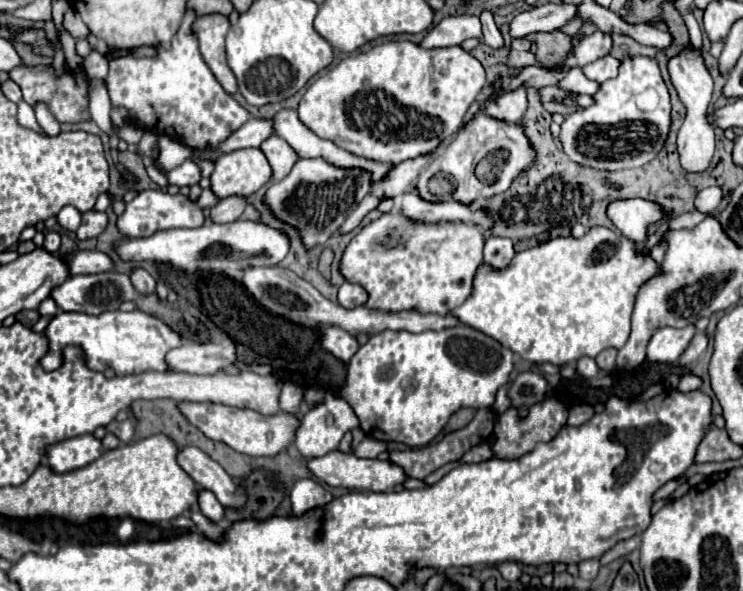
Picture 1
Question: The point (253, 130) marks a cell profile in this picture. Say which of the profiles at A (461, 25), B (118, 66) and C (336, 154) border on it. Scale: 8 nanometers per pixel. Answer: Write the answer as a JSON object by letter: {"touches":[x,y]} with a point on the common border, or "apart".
{"A":"apart","B":{"touches":[226,140]},"C":{"touches":[272,125]}}

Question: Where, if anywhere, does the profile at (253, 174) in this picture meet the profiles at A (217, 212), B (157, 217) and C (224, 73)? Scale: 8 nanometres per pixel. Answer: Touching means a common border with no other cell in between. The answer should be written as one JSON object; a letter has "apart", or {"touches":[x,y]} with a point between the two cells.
{"A":{"touches":[234,194]},"B":{"touches":[215,194]},"C":"apart"}

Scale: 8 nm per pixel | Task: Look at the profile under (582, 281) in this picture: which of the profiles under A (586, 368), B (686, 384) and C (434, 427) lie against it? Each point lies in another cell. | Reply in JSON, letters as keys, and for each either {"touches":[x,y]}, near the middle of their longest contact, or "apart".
{"A":{"touches":[584,355]},"B":"apart","C":{"touches":[489,336]}}

